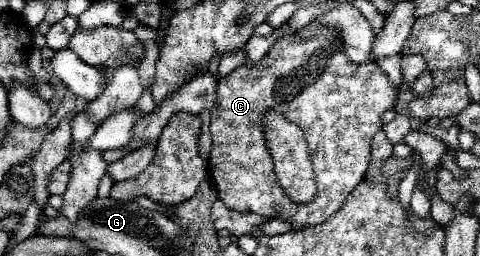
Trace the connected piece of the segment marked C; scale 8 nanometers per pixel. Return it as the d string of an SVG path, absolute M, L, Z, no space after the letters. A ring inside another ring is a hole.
M319 27L313 37L301 39L297 35L285 35L277 39L265 57L257 65L241 65L227 77L217 81L217 107L211 113L211 135L213 147L209 155L209 175L217 187L223 203L239 213L257 213L265 219L281 219L291 223L293 231L303 227L319 225L339 211L345 197L361 183L365 167L369 165L369 151L375 133L381 131L381 115L395 107L399 99L399 89L389 81L389 77L379 69L377 63L349 63L343 51L341 33L333 27ZM265 109L275 109L291 123L299 125L309 143L311 163L317 183L317 199L307 207L293 203L277 185L271 155L265 145L261 145L261 113Z

